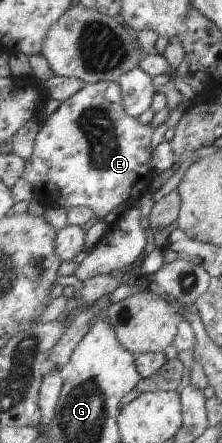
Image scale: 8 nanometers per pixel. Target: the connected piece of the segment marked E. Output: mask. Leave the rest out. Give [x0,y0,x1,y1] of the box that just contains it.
[23,82,156,218]

